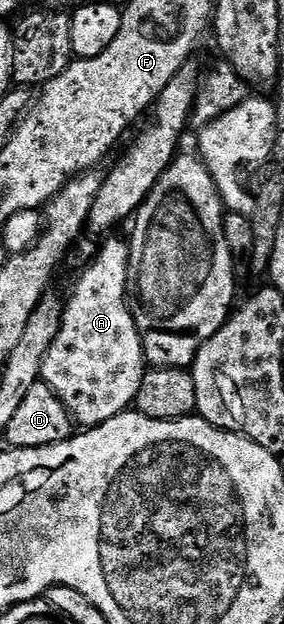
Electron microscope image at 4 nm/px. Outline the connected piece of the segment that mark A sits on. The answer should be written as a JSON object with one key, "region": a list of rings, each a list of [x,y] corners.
{"region":[[[110,240],[98,252],[98,257],[83,270],[78,276],[78,281],[74,284],[74,289],[70,292],[70,301],[65,301],[62,309],[62,323],[58,325],[58,333],[52,342],[44,359],[42,359],[42,371],[40,375],[41,383],[46,384],[54,392],[56,398],[61,402],[66,411],[70,413],[73,423],[83,429],[95,428],[98,424],[108,422],[108,418],[116,418],[120,413],[127,411],[133,405],[136,394],[140,390],[140,382],[146,377],[148,365],[144,351],[144,337],[138,331],[134,319],[130,314],[130,305],[126,299],[126,275],[128,274],[128,262],[130,261],[130,249],[127,241]]]}

